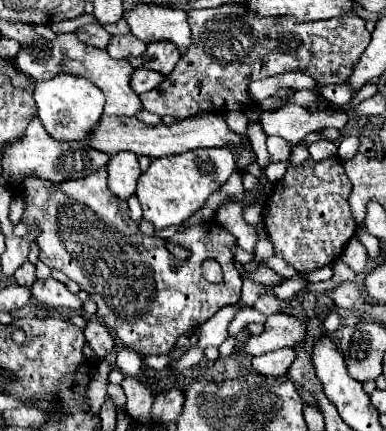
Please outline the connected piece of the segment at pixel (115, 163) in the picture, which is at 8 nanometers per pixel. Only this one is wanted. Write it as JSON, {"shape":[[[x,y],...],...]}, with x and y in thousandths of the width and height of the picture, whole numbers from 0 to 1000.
{"shape":[[[308,350],[282,369],[282,439],[308,462],[334,462],[350,448],[365,406],[355,360],[345,350]]]}

